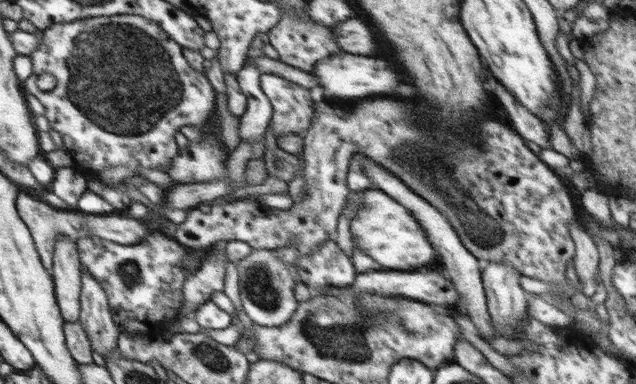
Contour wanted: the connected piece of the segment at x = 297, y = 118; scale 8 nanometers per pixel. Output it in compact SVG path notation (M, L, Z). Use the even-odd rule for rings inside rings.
M264 73L262 87L268 94L273 114L272 127L277 137L284 135L305 136L314 121L314 99L310 97L310 90L292 83L283 77Z

